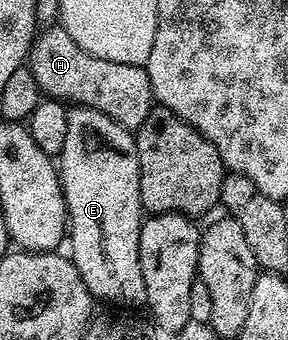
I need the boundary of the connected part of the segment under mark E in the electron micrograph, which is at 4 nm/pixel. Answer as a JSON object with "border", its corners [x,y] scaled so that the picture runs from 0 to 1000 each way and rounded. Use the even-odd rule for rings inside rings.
{"border":[[[253,309],[236,318],[236,329],[233,418],[219,424],[205,459],[212,574],[226,585],[233,624],[236,735],[326,882],[368,879],[378,891],[424,891],[434,900],[424,906],[434,909],[476,909],[462,903],[503,891],[510,838],[497,838],[497,791],[483,779],[483,685],[497,653],[497,612],[465,388],[403,362],[382,338],[313,315]]]}

